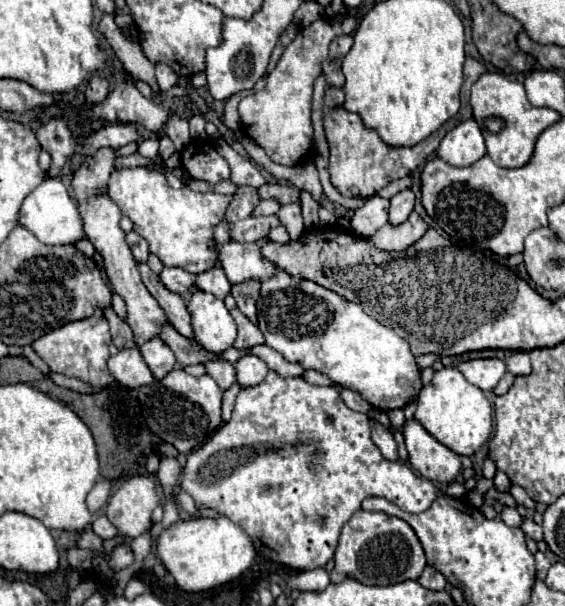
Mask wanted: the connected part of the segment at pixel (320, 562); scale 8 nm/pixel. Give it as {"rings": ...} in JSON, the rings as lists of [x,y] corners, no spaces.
{"rings":[[[270,370],[266,374],[266,378],[252,386],[252,388],[242,388],[238,398],[236,398],[236,404],[234,404],[234,412],[232,412],[232,420],[222,424],[216,434],[204,444],[200,446],[198,450],[194,450],[190,456],[188,456],[188,462],[184,466],[184,472],[182,472],[182,478],[180,478],[180,488],[186,490],[196,504],[204,506],[204,508],[212,508],[216,510],[220,516],[226,516],[230,518],[236,526],[240,526],[254,542],[254,548],[260,556],[276,562],[276,564],[284,564],[288,568],[294,568],[294,570],[314,570],[314,568],[320,568],[320,566],[326,566],[326,562],[332,560],[334,556],[334,550],[338,546],[338,538],[340,538],[340,530],[342,526],[350,520],[350,516],[360,510],[360,504],[364,498],[368,496],[382,496],[390,502],[394,502],[398,508],[406,510],[406,512],[412,512],[412,514],[420,514],[424,510],[428,510],[432,506],[432,502],[442,494],[442,490],[430,482],[428,478],[422,478],[422,476],[416,476],[412,472],[410,466],[402,464],[402,462],[396,462],[398,460],[398,444],[394,440],[394,434],[382,426],[380,422],[374,422],[372,420],[372,428],[370,428],[370,418],[366,414],[360,414],[360,412],[354,412],[350,410],[340,394],[334,390],[334,388],[326,388],[326,386],[312,386],[308,384],[302,376],[294,376],[294,378],[284,378],[280,376],[278,372]]]}

